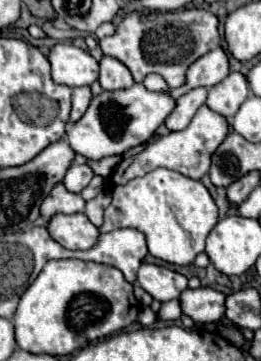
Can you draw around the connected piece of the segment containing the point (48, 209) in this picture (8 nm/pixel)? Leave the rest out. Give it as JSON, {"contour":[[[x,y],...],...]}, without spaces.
{"contour":[[[63,183],[55,185],[55,189],[51,189],[51,193],[43,199],[41,207],[39,207],[41,215],[43,217],[53,217],[57,213],[65,213],[65,215],[71,215],[71,213],[81,213],[85,211],[85,199],[79,195],[79,193],[71,193],[65,189]]]}

